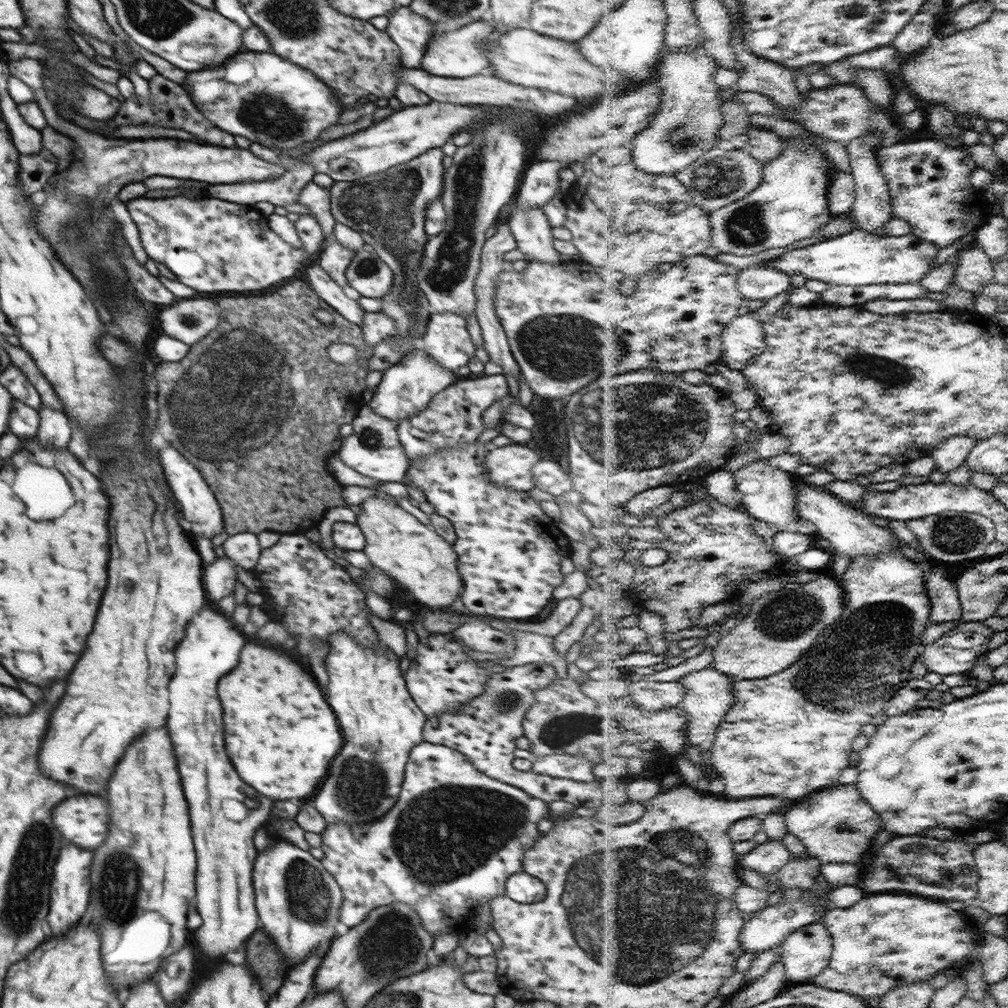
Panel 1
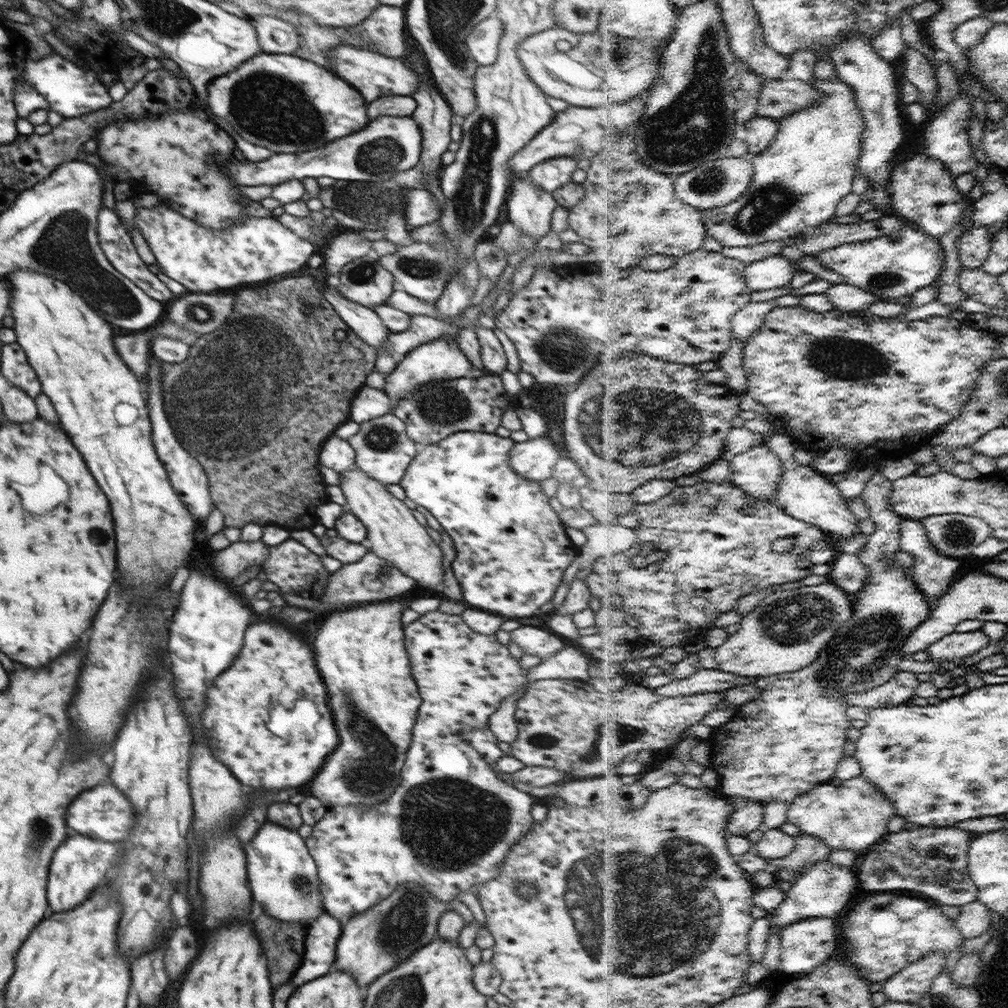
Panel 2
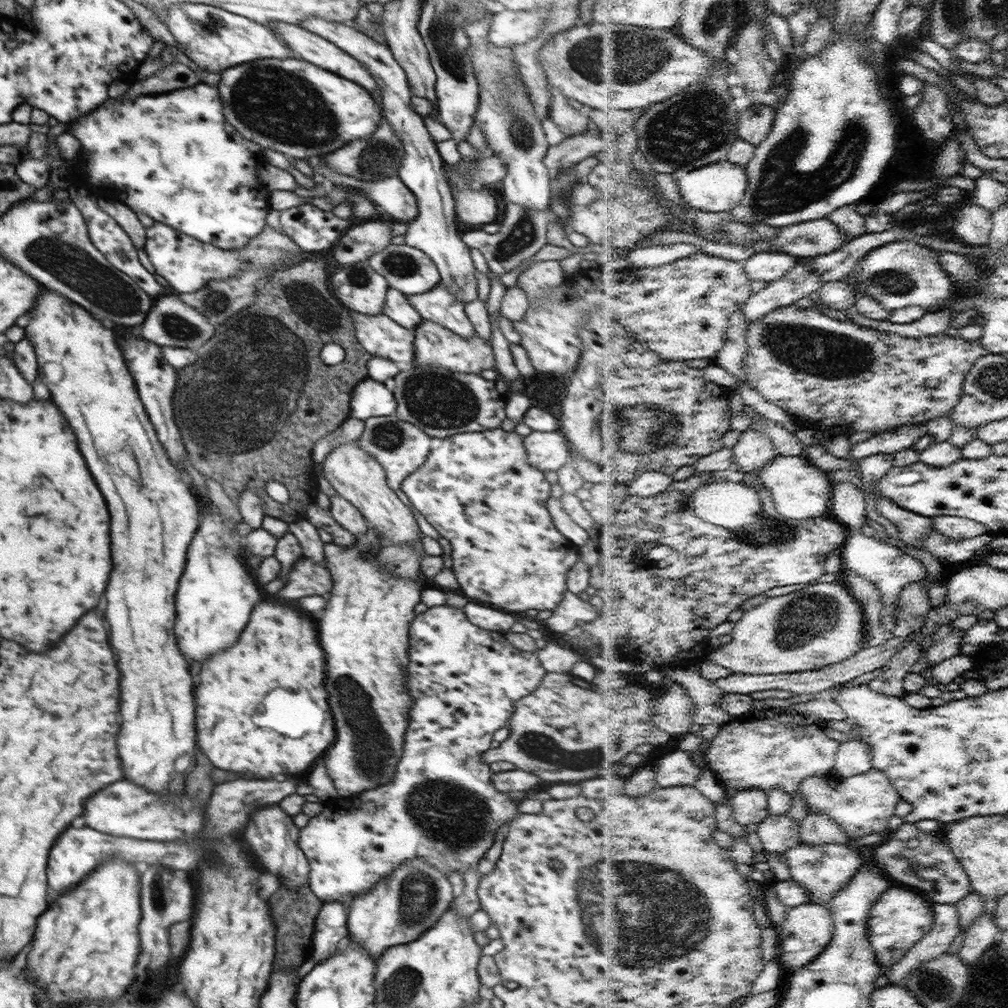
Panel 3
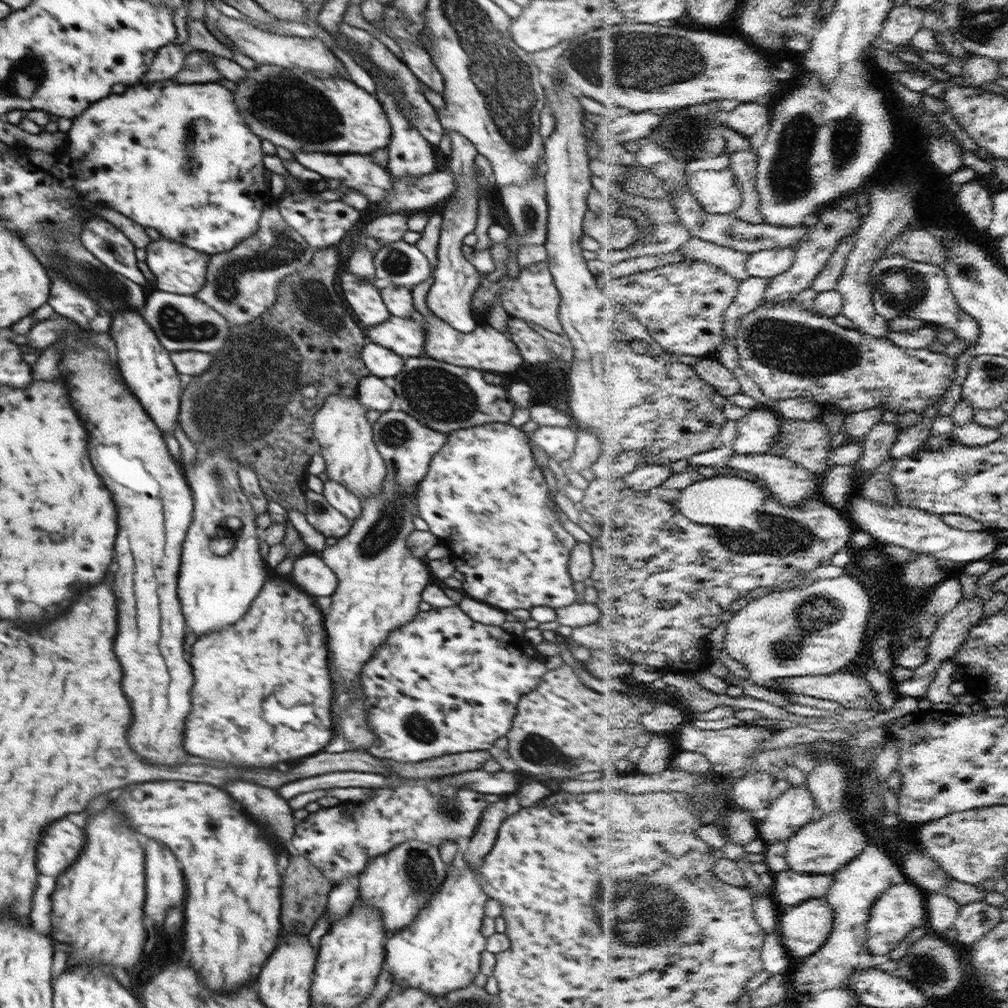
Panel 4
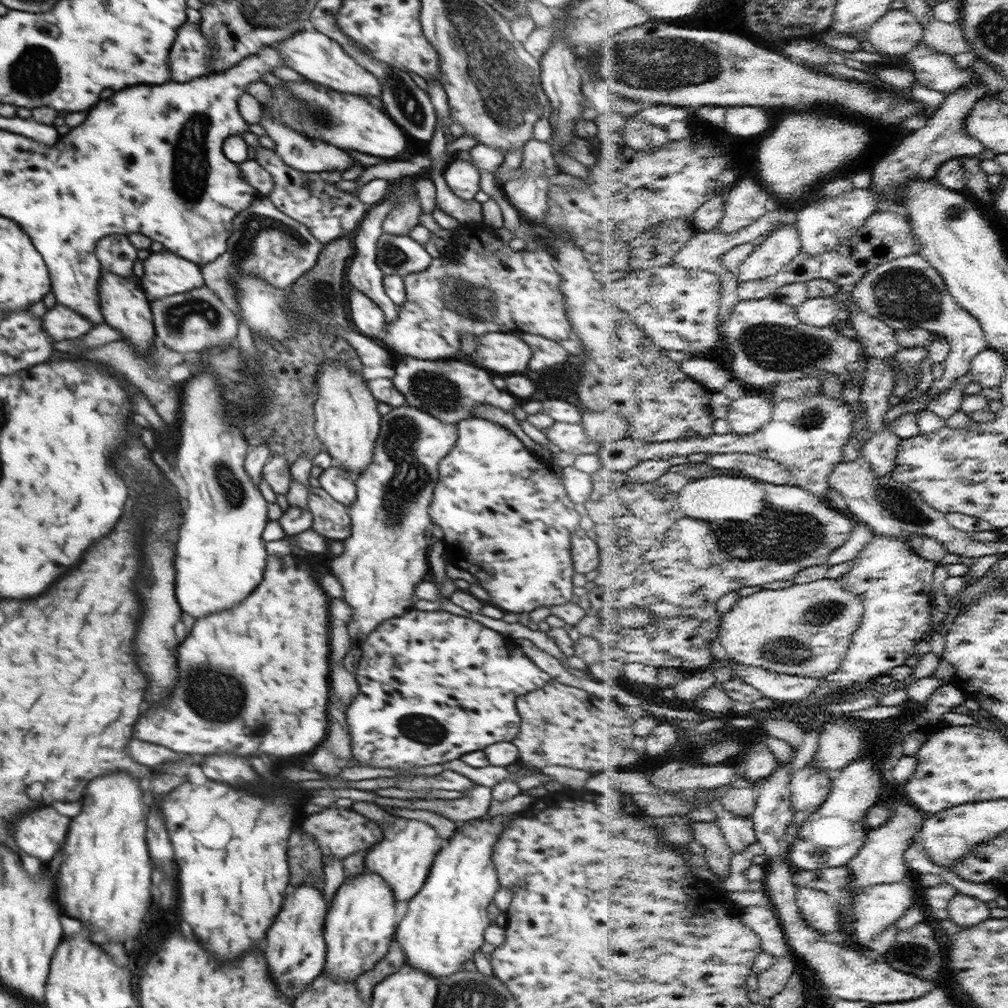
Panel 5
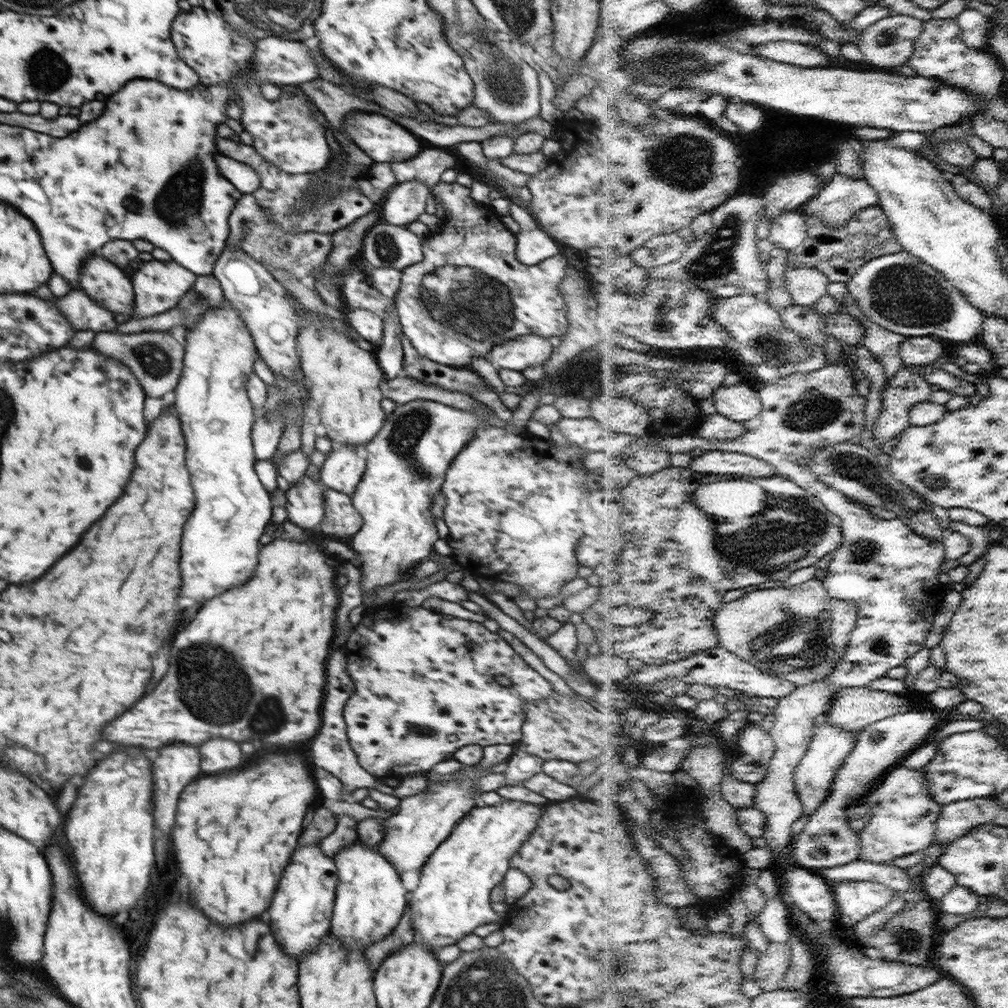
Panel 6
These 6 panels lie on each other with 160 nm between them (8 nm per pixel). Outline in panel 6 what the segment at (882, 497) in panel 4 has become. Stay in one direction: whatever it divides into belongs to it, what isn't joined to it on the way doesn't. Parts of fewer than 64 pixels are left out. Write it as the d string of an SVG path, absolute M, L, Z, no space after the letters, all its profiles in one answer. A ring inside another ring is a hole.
M905 364L902 370L886 383L882 398L884 405L875 424L874 440L878 446L902 435L911 422L911 410L918 403L930 401L932 383L918 371L920 366Z

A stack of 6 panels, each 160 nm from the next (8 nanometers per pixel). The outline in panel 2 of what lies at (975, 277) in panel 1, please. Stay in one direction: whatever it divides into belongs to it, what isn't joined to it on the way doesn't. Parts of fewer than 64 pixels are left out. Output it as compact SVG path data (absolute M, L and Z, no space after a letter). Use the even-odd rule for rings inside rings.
M973 227L960 239L963 266L983 268L993 251L994 236L990 227Z

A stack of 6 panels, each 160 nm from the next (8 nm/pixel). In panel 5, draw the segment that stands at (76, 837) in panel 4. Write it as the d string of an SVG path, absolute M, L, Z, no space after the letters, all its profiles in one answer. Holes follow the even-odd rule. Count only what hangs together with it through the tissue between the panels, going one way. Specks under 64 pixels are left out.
M44 806L24 814L14 826L13 840L20 851L48 864L63 848L70 818L58 814L54 808Z

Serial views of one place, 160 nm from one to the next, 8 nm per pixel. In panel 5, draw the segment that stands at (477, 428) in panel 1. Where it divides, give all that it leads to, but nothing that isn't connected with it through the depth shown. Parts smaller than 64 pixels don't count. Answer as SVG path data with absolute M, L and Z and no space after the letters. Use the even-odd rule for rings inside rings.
M402 355L394 363L394 369L396 375L391 381L406 399L406 404L422 409L443 424L457 424L462 420L471 419L473 408L477 404L489 404L510 413L517 406L516 398L511 393L498 389L492 383L491 372L463 358L431 361Z

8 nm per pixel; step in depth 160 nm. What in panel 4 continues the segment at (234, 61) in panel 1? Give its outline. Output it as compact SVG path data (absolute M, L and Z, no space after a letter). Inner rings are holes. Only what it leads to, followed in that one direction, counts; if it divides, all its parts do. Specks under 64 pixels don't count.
M258 65L253 70L246 70L246 80L237 84L236 90L232 91L234 97L234 104L238 107L242 118L245 120L246 126L261 140L270 140L272 144L276 146L283 146L290 150L290 152L314 152L314 150L320 150L320 144L324 142L330 142L332 140L332 152L347 152L359 155L367 155L370 151L384 148L389 145L391 137L391 126L386 116L385 110L381 105L381 102L375 97L374 94L362 90L354 84L352 81L345 80L344 78L330 78L330 76L318 76L314 72L304 72L301 68L284 68L276 65Z

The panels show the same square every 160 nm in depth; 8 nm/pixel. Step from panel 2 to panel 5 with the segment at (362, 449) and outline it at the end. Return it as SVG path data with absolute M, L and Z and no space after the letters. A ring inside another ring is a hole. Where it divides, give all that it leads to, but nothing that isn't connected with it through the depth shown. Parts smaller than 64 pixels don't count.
M408 404L382 415L373 461L357 476L357 497L347 507L351 535L342 541L342 554L330 561L330 572L338 576L344 588L342 596L352 608L352 620L346 628L354 646L366 640L381 622L410 611L416 585L430 577L426 553L430 542L424 533L432 528L428 507L438 483L438 463L458 438L458 423L443 424Z

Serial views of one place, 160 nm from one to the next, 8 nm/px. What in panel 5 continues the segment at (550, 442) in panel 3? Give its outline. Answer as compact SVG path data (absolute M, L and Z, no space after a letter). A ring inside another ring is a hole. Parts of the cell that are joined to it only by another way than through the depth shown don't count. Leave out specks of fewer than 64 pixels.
M555 422L546 430L546 437L560 451L574 455L597 454L597 448L600 448L600 442L590 441L586 437L581 423Z

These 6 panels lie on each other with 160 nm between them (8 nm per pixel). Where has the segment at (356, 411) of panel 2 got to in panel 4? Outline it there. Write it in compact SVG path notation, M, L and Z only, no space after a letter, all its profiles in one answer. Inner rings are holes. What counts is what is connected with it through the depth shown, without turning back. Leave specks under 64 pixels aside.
M368 375L360 379L356 397L367 410L378 410L383 413L392 408L396 393L385 379Z

